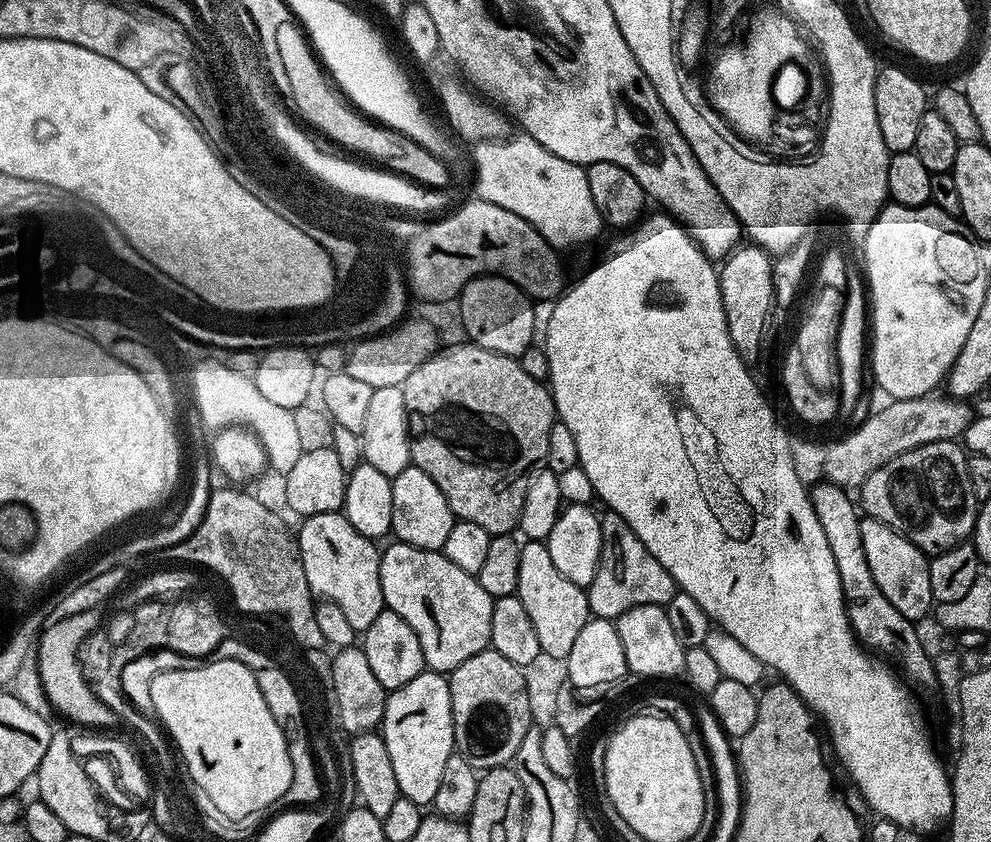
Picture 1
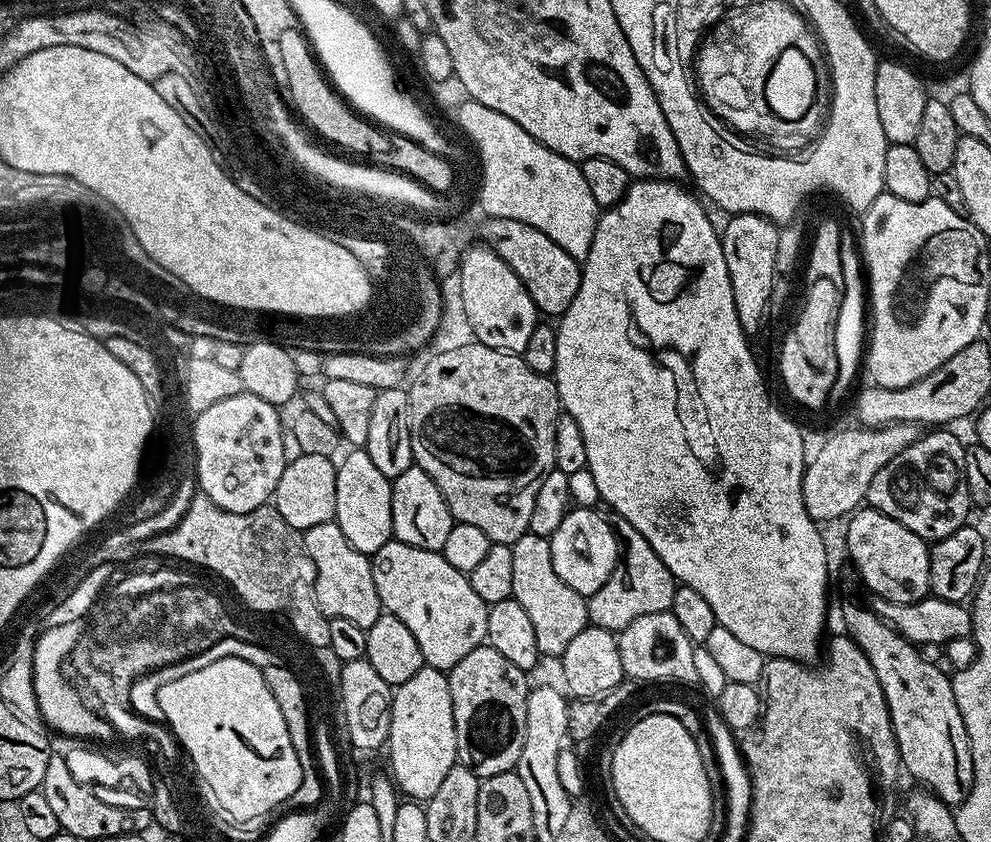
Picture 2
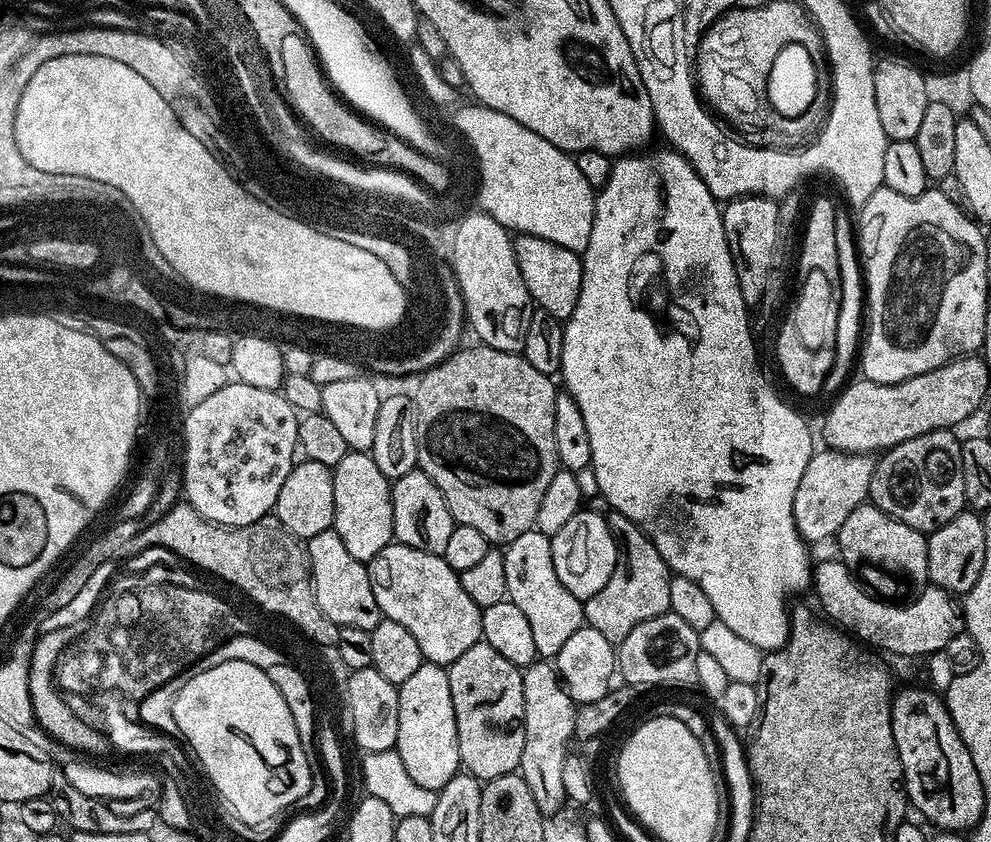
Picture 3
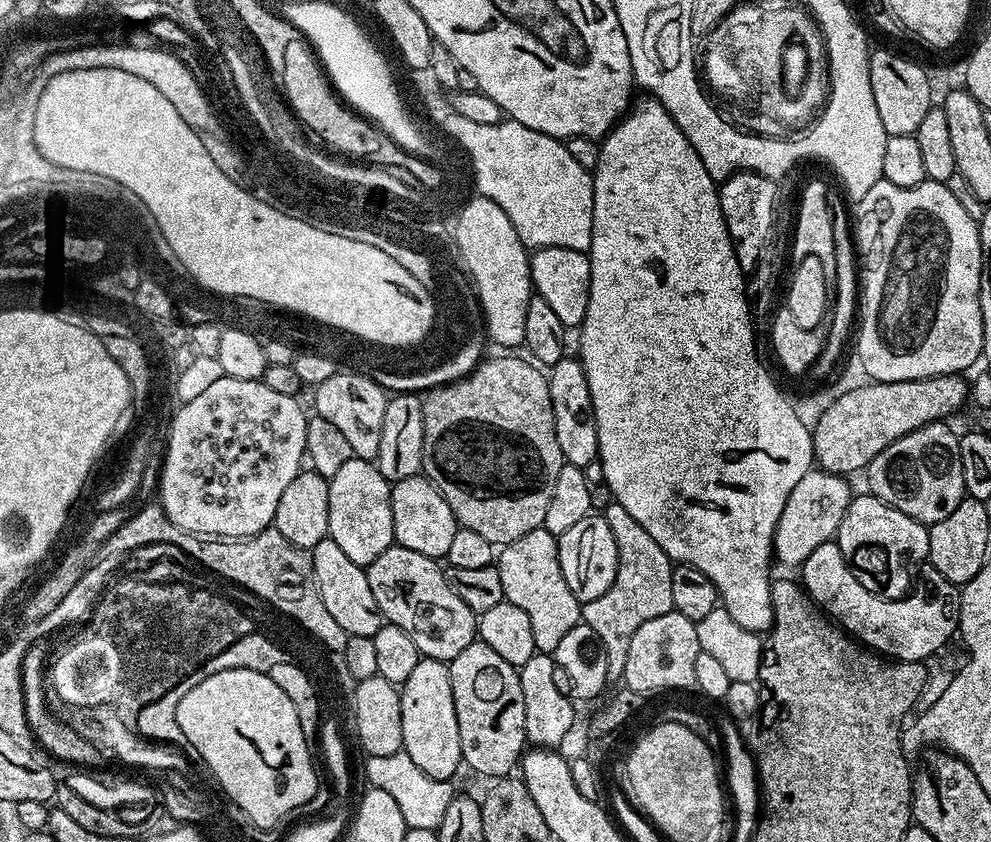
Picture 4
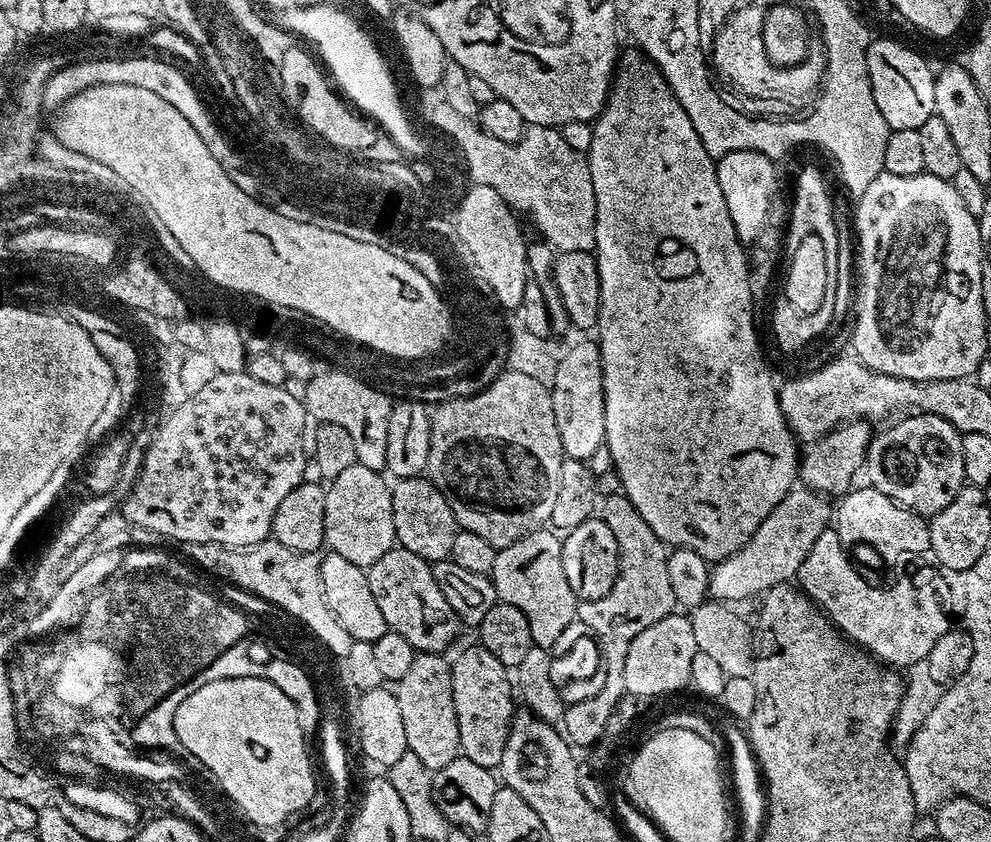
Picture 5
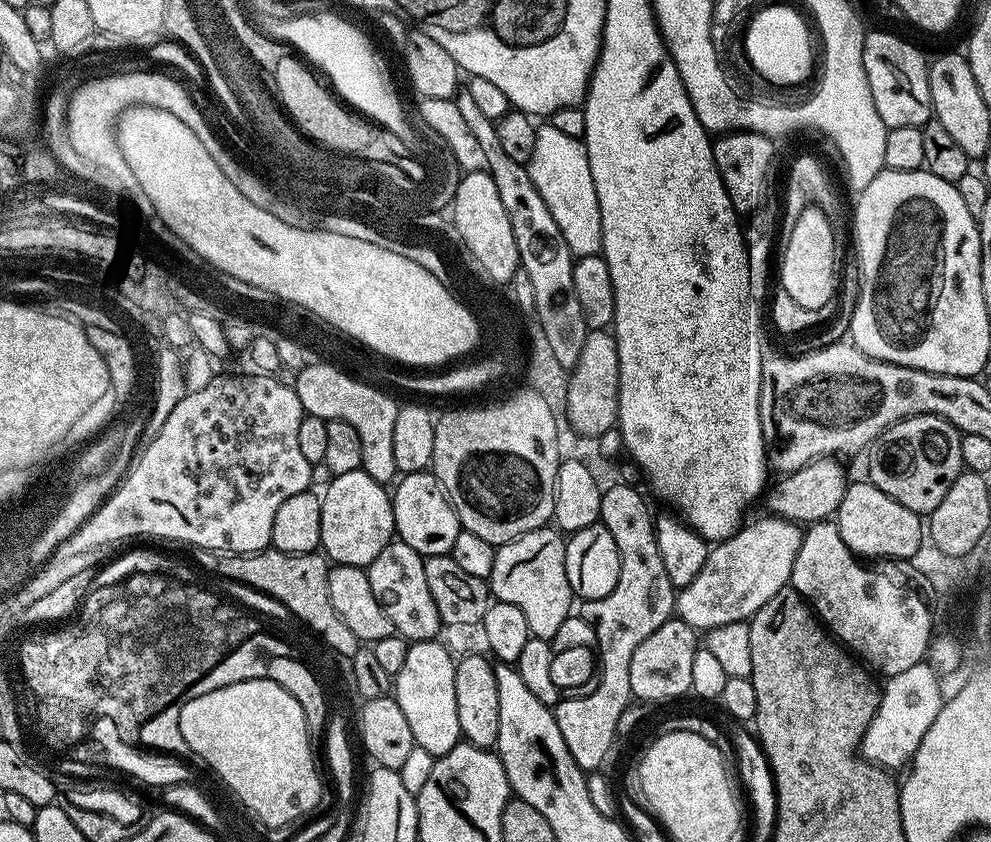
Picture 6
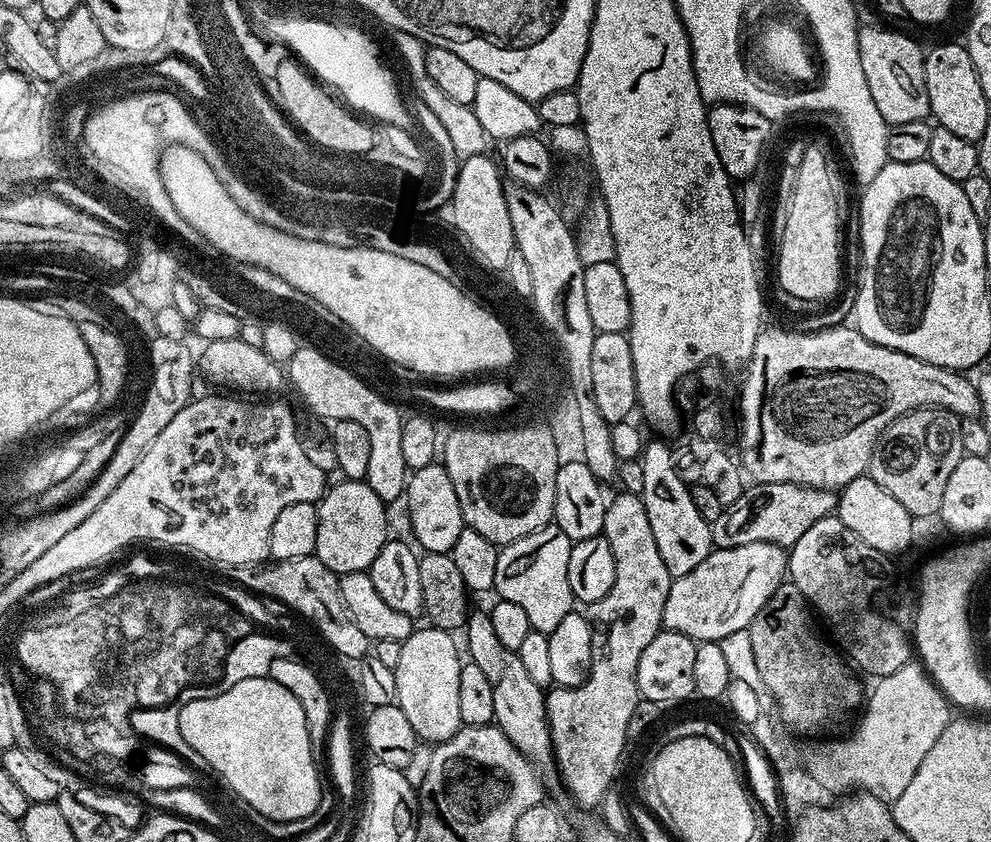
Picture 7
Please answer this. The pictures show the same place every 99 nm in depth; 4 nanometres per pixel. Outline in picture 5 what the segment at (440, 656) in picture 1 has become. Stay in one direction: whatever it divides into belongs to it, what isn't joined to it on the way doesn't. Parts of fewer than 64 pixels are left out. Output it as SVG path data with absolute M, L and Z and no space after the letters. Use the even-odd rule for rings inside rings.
M394 546L366 571L374 602L378 602L378 610L382 610L382 618L386 618L391 631L402 634L402 638L406 638L417 653L440 654L445 651L443 648L451 646L458 621L450 602L446 602L442 590L438 590L438 582L434 582L429 561L418 554L410 554L410 550Z

